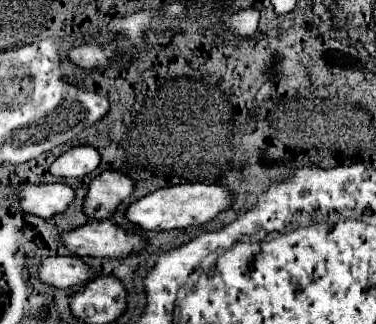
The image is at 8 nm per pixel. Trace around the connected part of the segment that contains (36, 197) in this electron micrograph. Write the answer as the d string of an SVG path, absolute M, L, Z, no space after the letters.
M23 184L17 192L19 206L25 214L51 218L63 212L73 200L73 188L67 184Z

